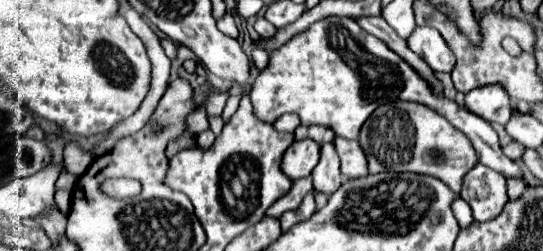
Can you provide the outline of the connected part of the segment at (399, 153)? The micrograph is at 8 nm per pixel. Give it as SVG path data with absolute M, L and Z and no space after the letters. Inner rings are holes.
M384 104L372 112L372 116L364 122L358 138L372 174L384 170L400 170L400 172L418 172L440 178L454 192L460 192L462 178L476 166L478 156L472 148L472 142L444 116L432 112L432 108L424 104Z

